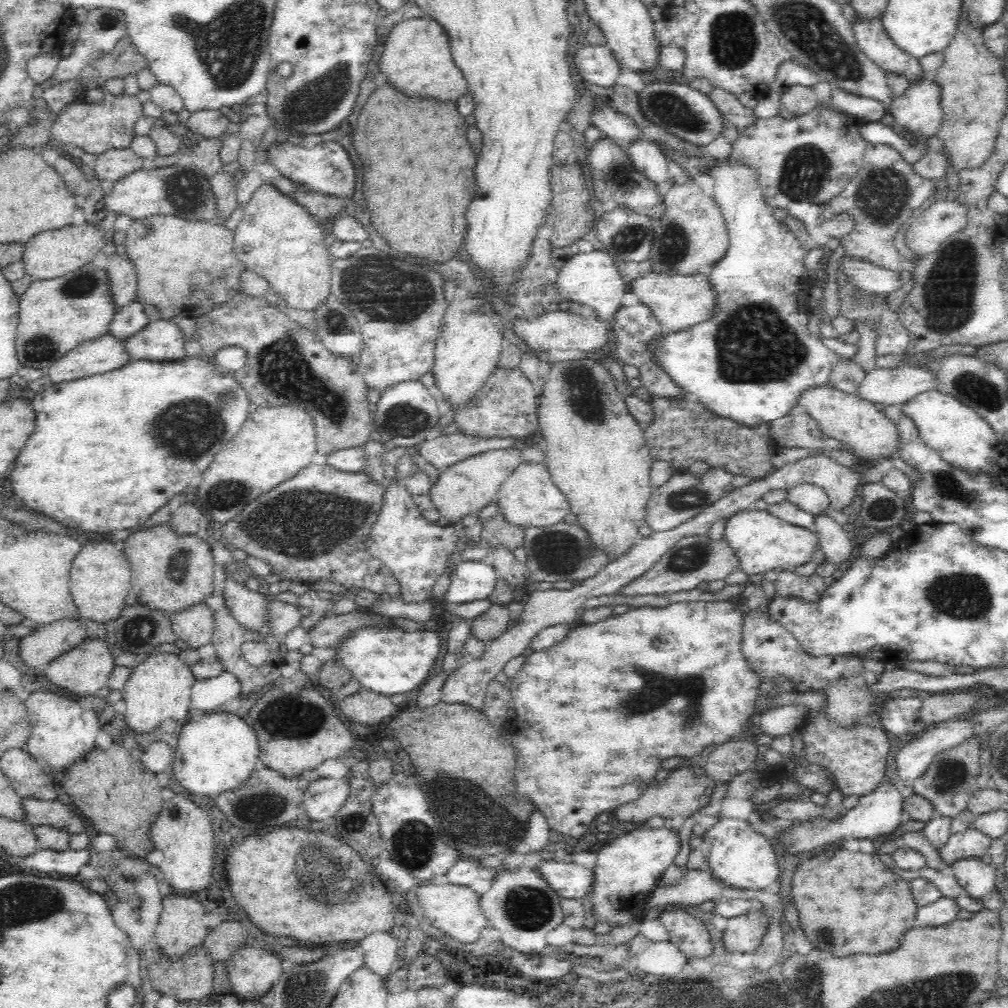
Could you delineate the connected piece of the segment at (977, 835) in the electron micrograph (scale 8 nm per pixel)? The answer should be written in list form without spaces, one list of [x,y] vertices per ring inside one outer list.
[[[972,826],[966,827],[963,831],[951,834],[948,844],[940,852],[940,856],[949,865],[953,860],[961,856],[982,856],[990,850],[994,839],[984,832]]]

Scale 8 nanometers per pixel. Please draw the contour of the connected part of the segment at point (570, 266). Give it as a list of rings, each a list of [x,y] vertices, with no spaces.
[[[600,250],[574,254],[560,269],[556,279],[556,285],[564,298],[590,304],[598,312],[598,316],[609,323],[612,323],[616,312],[622,308],[622,298],[629,290],[628,283],[629,281],[622,274],[621,266],[616,266],[612,256]]]

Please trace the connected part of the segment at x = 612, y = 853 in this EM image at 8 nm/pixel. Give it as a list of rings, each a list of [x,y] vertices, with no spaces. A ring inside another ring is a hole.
[[[670,826],[637,829],[618,836],[611,844],[604,846],[598,853],[598,861],[594,868],[596,884],[590,894],[592,906],[597,920],[606,920],[612,926],[621,926],[641,916],[643,896],[657,883],[657,878],[668,867],[680,850],[680,834],[678,829]]]

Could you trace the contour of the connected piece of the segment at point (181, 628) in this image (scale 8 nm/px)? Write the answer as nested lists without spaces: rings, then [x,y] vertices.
[[[194,601],[186,608],[178,609],[170,616],[173,631],[182,645],[198,648],[211,642],[213,635],[213,611],[204,601]]]

